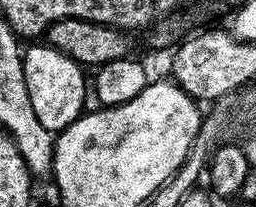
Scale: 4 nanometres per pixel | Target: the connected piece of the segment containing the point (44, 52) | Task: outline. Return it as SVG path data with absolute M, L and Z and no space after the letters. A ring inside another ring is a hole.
M47 45L32 47L29 51L27 48L23 56L26 93L30 93L30 105L34 105L38 121L53 133L66 130L83 112L85 68L66 57L66 53Z

